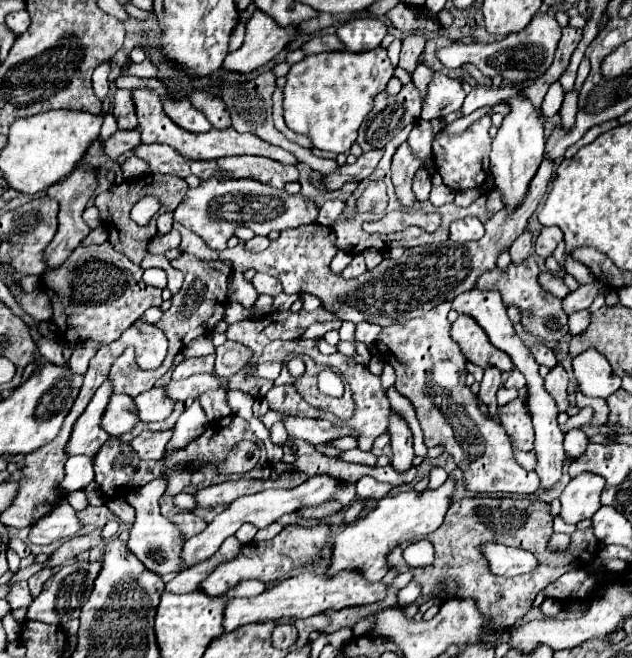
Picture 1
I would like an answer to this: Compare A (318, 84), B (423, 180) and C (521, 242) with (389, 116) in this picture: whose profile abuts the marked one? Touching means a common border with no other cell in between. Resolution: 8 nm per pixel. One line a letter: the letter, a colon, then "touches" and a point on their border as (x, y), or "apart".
A: touches (367, 113)
B: apart
C: apart

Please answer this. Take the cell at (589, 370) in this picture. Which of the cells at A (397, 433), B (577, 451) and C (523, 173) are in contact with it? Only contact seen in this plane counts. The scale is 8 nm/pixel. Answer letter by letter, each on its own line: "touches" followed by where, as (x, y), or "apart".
A: apart
B: apart
C: apart

